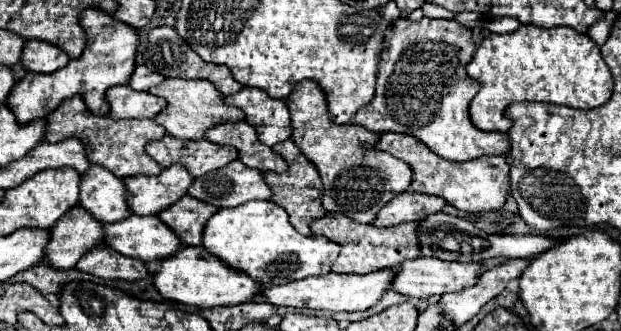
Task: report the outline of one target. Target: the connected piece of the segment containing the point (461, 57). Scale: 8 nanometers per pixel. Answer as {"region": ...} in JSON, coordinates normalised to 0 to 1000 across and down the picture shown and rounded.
{"region":[[[657,54],[634,60],[618,115],[618,145],[612,163],[612,199],[609,199],[609,248],[605,248],[605,284],[602,308],[589,320],[589,332],[576,332],[570,344],[570,369],[576,381],[586,381],[599,399],[644,399],[660,405],[680,423],[699,465],[718,483],[747,489],[763,483],[773,471],[789,465],[808,465],[815,471],[821,459],[821,417],[818,405],[786,405],[760,381],[754,350],[757,296],[770,278],[770,248],[750,236],[750,193],[763,169],[763,121],[760,97],[738,73],[734,60],[696,60],[680,54],[673,66],[660,66]]]}

